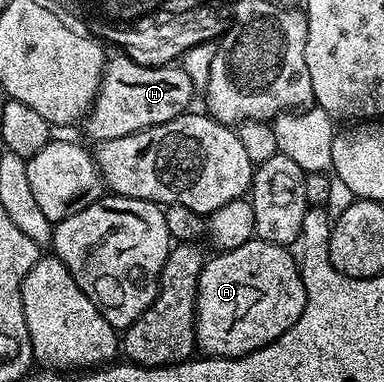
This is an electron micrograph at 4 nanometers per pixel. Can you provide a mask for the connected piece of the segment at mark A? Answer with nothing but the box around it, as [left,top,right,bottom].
[196,236,306,358]

